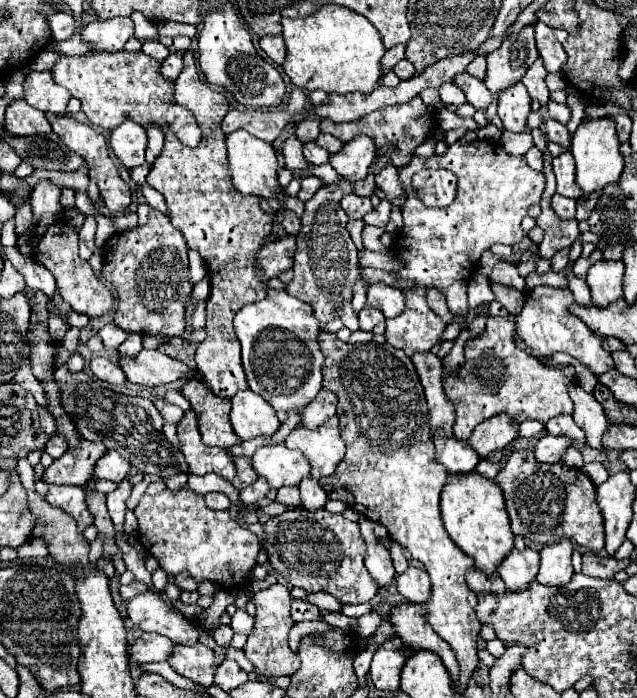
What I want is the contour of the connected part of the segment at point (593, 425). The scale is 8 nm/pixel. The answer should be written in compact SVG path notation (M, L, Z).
M573 384L573 388L569 390L571 394L571 400L575 404L575 410L573 410L573 420L577 422L577 426L585 432L587 436L587 444L591 448L597 448L597 450L605 450L603 448L603 434L607 432L609 428L609 420L605 416L605 410L601 408L601 404L591 396L587 394L581 386Z

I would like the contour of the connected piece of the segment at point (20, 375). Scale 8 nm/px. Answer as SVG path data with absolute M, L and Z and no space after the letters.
M24 364L21 367L21 370L15 374L13 382L21 384L25 390L29 390L29 392L35 396L35 400L37 400L37 404L39 404L39 406L47 406L47 396L43 394L41 384L39 384L39 382L37 382L37 378L33 376L33 372L31 372L29 364Z

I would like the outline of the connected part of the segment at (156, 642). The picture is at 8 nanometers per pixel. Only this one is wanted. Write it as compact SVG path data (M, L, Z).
M143 632L131 648L131 658L135 662L165 662L173 648L175 644L167 636Z

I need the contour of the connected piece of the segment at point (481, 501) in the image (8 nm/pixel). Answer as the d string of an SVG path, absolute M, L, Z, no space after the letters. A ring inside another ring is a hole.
M477 472L469 476L449 476L441 492L441 516L451 540L475 560L475 568L485 576L497 576L501 560L515 548L501 488Z

